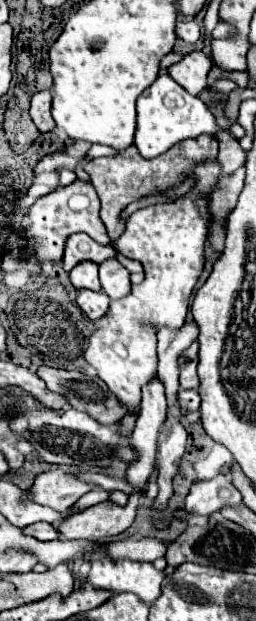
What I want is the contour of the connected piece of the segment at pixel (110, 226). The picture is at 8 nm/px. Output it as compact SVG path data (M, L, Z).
M202 134L194 140L182 140L182 142L174 144L170 150L166 150L164 154L160 154L152 160L142 158L136 150L130 150L130 148L126 148L126 152L122 150L116 156L86 160L84 170L90 174L92 184L98 192L100 202L102 202L100 218L102 218L111 240L117 240L124 233L126 221L120 220L120 212L126 208L126 204L136 202L140 198L146 198L150 194L166 192L168 188L174 188L174 186L182 184L190 170L194 170L196 166L200 166L208 160L212 160L214 154L218 154L218 140L214 136Z

